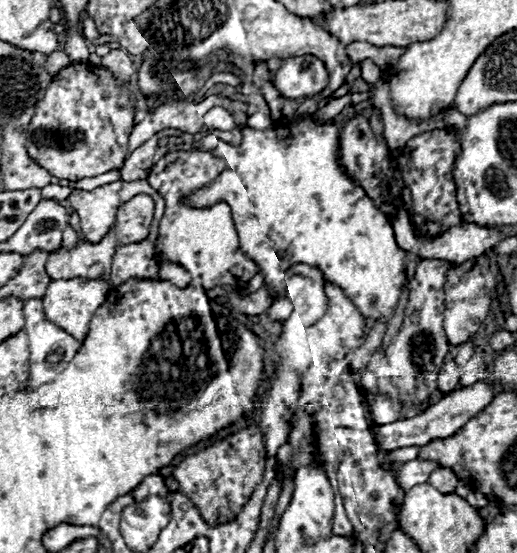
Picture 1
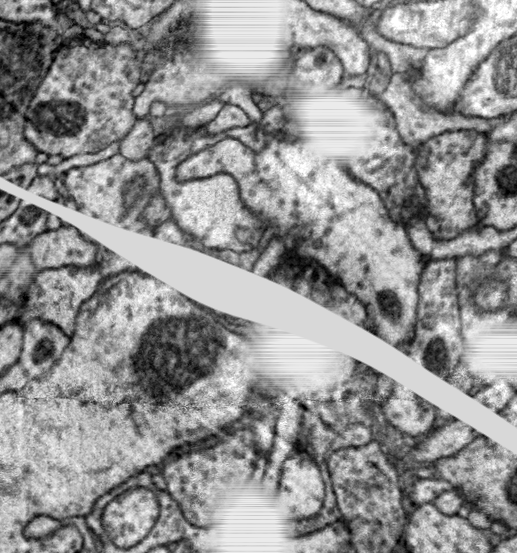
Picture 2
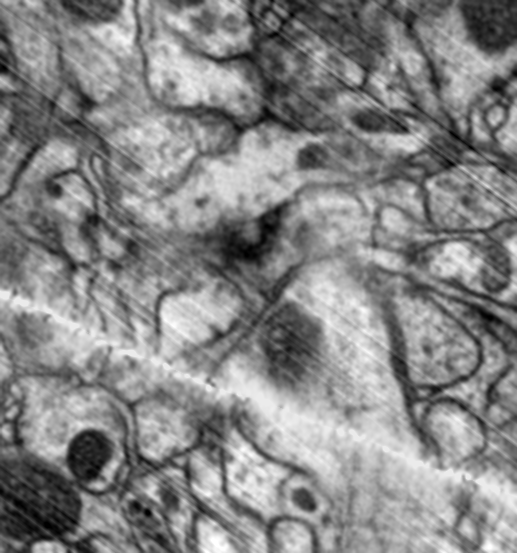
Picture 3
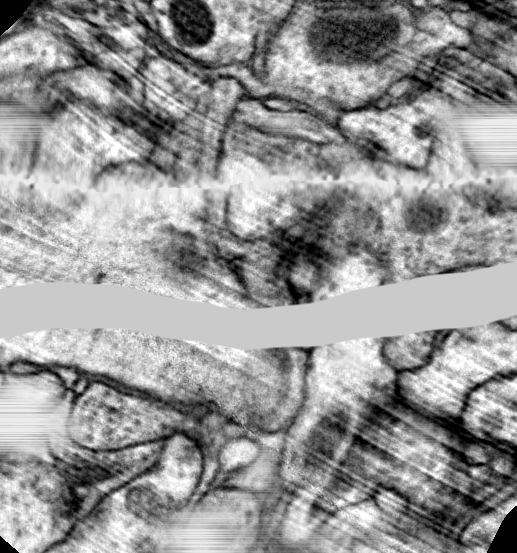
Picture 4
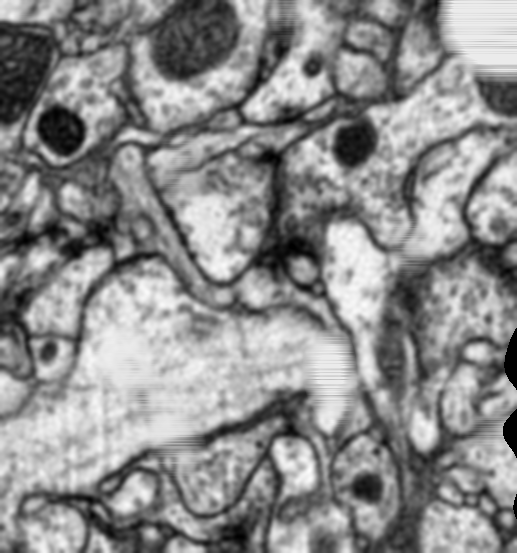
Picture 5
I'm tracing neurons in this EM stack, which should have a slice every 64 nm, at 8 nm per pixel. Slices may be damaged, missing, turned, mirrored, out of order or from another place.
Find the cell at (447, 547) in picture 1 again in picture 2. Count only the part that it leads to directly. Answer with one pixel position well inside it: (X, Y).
(450, 549)

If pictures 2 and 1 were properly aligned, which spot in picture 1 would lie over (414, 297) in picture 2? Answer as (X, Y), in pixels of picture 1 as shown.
(400, 295)

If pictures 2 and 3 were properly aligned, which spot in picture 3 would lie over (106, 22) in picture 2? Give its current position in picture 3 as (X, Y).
(2, 399)

